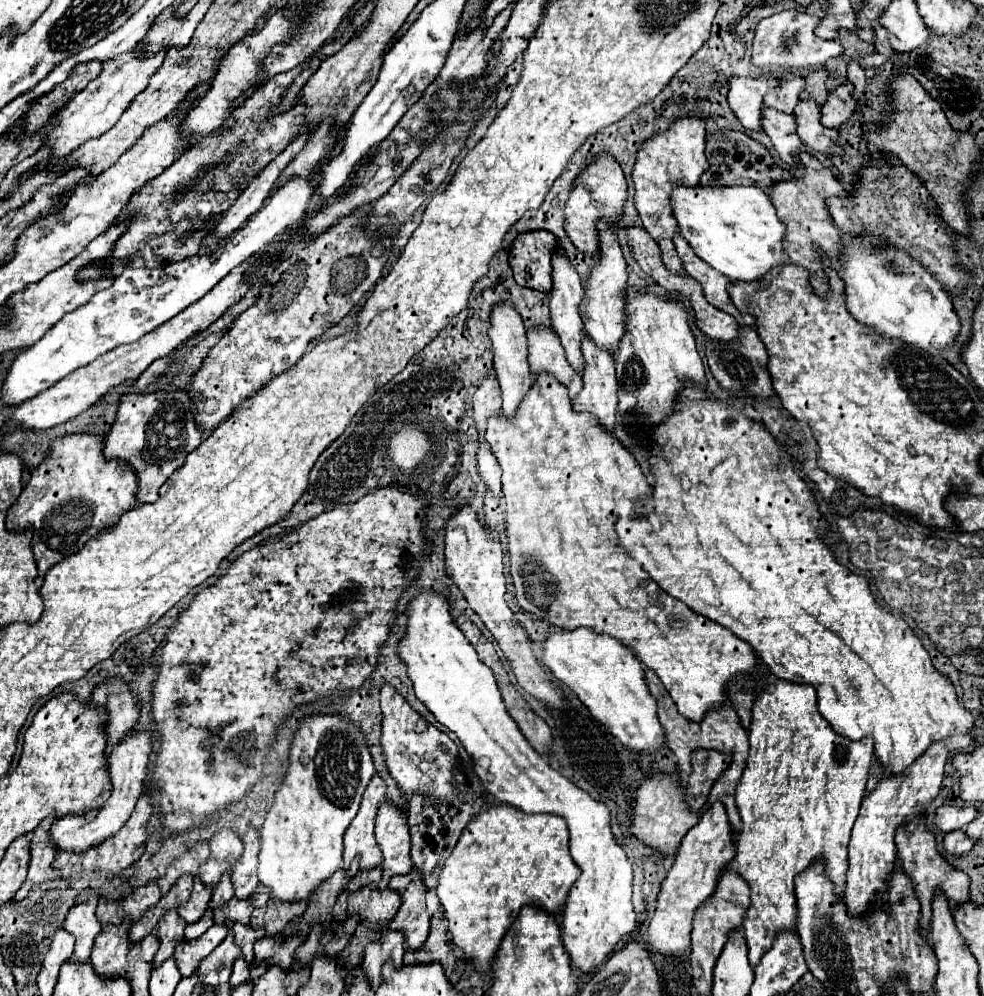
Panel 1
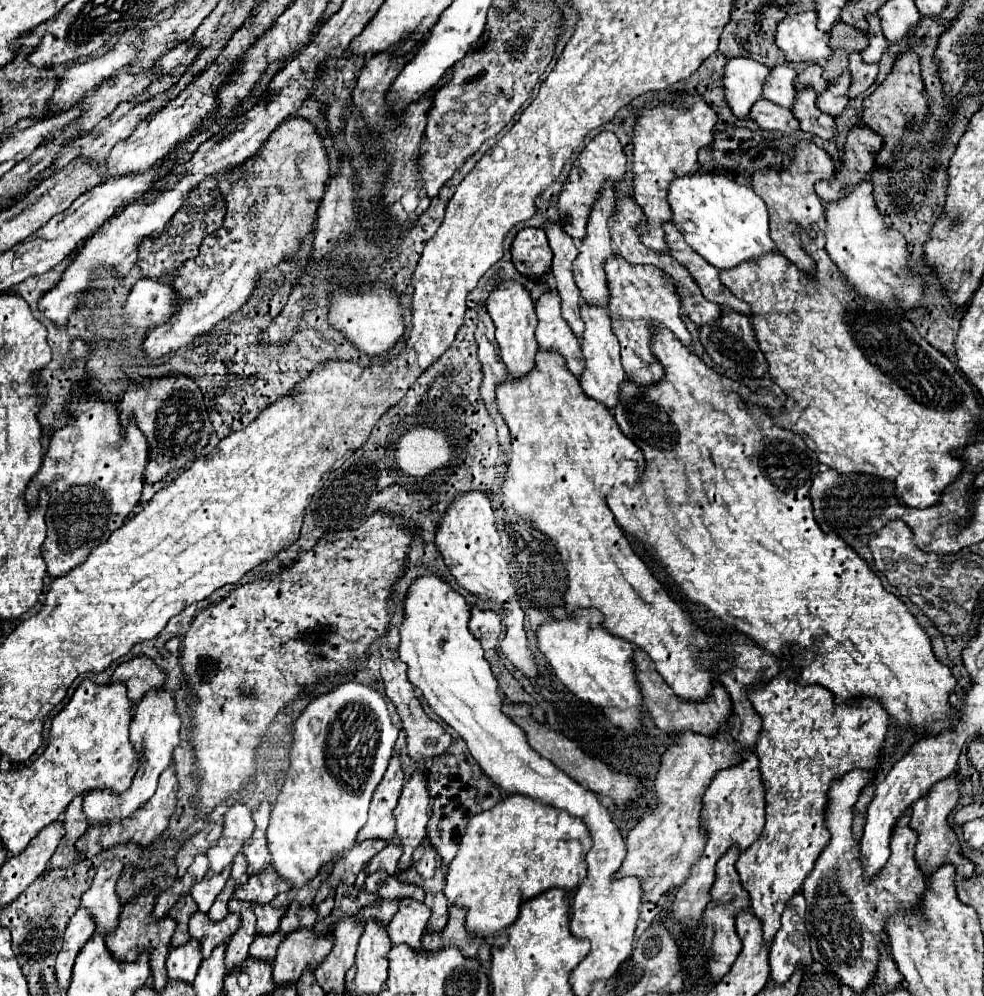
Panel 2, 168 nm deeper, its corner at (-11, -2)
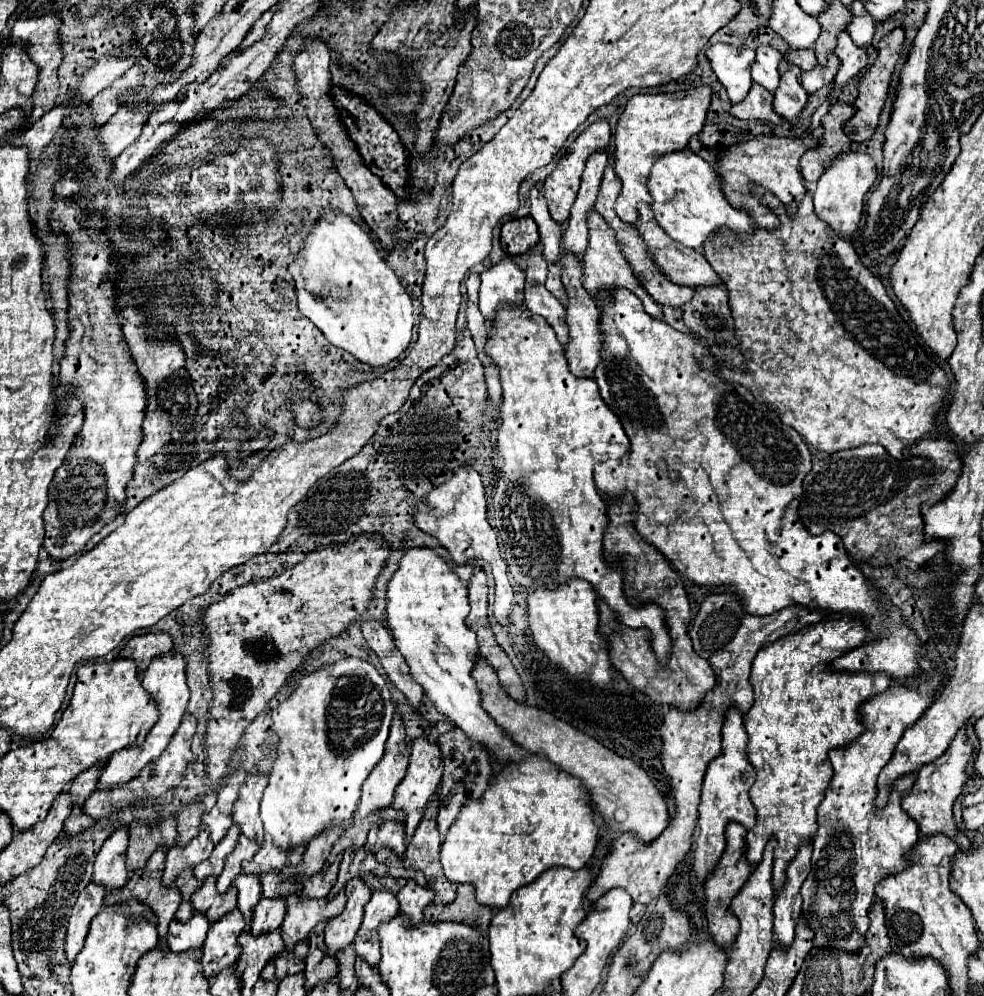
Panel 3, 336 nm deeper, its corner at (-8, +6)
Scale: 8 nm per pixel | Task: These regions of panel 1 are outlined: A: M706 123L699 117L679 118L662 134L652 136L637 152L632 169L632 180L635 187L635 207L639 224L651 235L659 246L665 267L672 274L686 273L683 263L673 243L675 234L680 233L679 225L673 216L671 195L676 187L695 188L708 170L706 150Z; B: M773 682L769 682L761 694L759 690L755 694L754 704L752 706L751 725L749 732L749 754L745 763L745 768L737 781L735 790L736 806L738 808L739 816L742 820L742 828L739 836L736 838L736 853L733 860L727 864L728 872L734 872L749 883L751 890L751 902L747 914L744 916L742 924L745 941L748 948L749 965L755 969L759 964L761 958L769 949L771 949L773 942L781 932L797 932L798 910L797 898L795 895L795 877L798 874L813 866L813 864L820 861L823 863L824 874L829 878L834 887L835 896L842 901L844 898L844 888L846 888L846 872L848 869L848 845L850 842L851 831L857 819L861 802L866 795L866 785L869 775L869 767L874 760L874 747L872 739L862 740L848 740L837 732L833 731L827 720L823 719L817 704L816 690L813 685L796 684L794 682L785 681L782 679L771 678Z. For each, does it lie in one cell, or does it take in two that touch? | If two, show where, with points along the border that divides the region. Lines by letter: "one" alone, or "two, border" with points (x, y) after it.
A: one
B: one

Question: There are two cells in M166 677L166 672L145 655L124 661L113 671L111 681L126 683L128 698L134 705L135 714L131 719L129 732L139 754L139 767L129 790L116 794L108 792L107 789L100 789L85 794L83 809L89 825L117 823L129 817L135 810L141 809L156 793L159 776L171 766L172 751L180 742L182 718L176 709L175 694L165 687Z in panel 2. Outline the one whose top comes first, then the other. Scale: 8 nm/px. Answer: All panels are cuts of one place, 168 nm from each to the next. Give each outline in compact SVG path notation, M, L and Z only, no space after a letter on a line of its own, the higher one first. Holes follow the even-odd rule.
M141 655L120 663L113 671L111 681L126 683L128 698L135 706L149 690L165 685L166 677L166 672L154 660Z
M165 685L158 689L149 690L139 704L134 706L135 714L131 719L130 739L139 754L139 767L131 782L130 789L120 794L108 792L107 789L95 790L93 793L85 794L83 800L83 809L88 817L89 825L109 825L117 823L133 814L135 810L141 809L142 805L150 801L158 787L159 776L162 772L171 766L174 748L180 742L179 730L181 729L182 718L176 709L176 699L173 691L166 689Z

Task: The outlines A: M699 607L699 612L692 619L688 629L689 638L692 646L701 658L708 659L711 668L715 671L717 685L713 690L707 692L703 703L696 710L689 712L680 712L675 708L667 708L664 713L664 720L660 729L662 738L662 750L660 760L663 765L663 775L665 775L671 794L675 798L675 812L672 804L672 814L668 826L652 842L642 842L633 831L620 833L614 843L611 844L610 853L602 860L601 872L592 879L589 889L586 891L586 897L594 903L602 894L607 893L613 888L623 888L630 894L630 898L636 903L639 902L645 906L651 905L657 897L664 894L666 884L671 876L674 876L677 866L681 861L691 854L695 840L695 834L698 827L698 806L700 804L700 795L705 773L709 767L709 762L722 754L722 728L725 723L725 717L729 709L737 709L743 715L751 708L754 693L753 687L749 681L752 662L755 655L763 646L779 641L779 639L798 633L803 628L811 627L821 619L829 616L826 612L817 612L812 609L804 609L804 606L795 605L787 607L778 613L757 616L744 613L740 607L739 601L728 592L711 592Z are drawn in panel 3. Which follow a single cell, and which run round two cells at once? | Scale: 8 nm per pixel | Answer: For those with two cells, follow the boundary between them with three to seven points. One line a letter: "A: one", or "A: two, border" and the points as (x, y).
A: one

